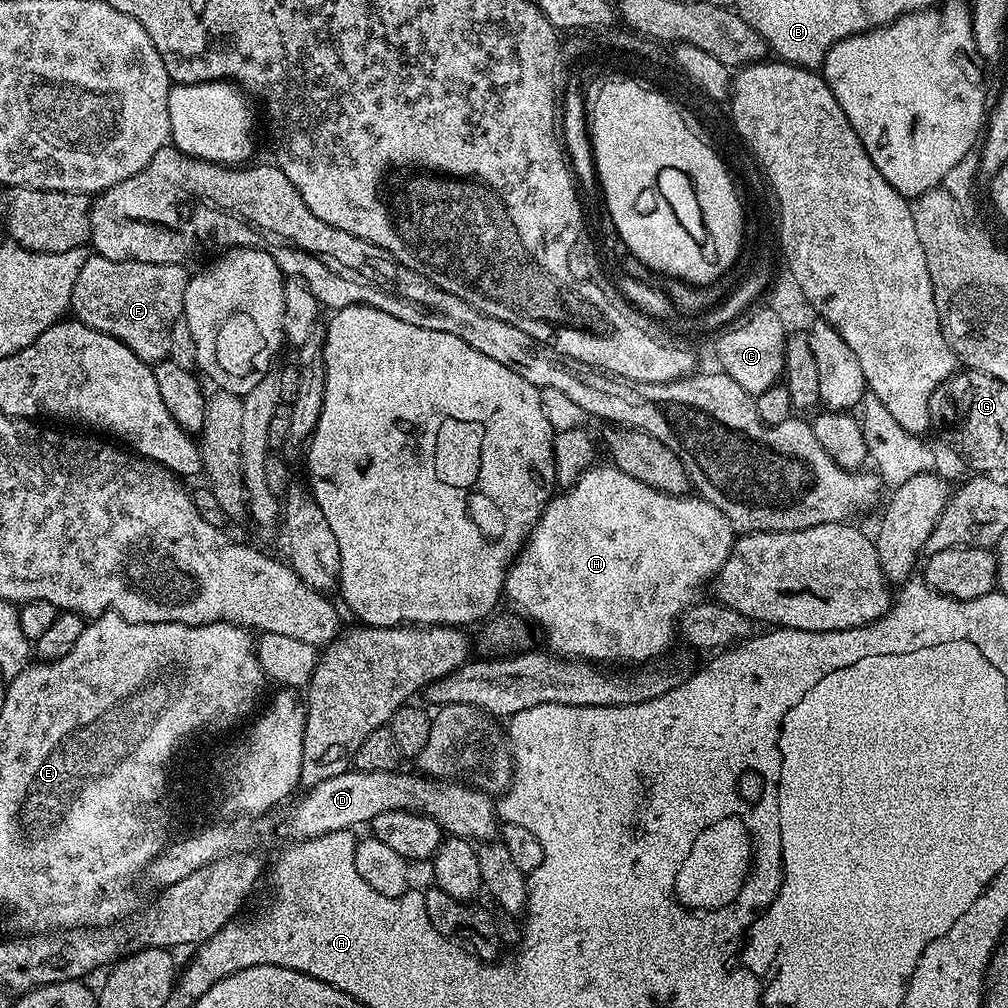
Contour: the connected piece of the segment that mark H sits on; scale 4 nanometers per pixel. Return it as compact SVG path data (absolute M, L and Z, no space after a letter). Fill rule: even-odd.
M614 466L600 467L587 468L578 478L578 482L574 482L571 488L563 489L559 494L553 495L552 499L544 505L540 521L532 528L527 542L524 543L524 547L508 570L508 576L504 580L504 596L512 603L511 611L515 615L533 625L536 623L544 631L544 636L548 639L546 648L549 653L574 660L587 660L597 666L613 666L612 664L644 666L655 661L652 660L655 656L662 655L672 643L677 642L677 624L680 616L701 599L700 591L703 590L704 583L707 580L709 583L726 562L726 558L732 552L734 529L726 514L722 514L722 510L718 510L711 502L699 495L667 496L665 492L646 486L646 482L638 482L638 478L630 478L630 474Z

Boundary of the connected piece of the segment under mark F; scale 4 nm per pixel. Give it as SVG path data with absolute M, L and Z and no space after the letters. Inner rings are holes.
M89 255L82 270L78 270L78 282L74 282L71 315L102 334L118 338L118 342L130 346L138 358L155 366L169 359L170 330L174 322L181 319L190 279L186 269L184 264L118 262Z

